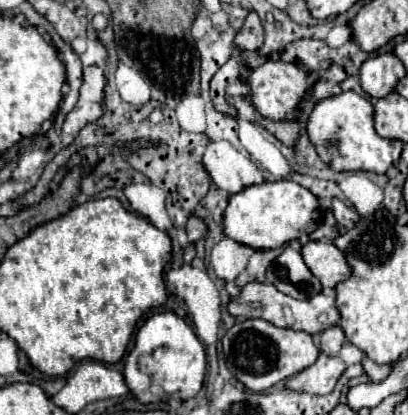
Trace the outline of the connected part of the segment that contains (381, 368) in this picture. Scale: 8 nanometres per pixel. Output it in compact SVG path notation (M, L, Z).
M362 353L362 367L364 367L364 371L366 371L366 375L372 379L372 381L382 381L388 373L390 373L390 367L388 365L378 365L378 363L374 363L374 361L370 361L364 353Z

